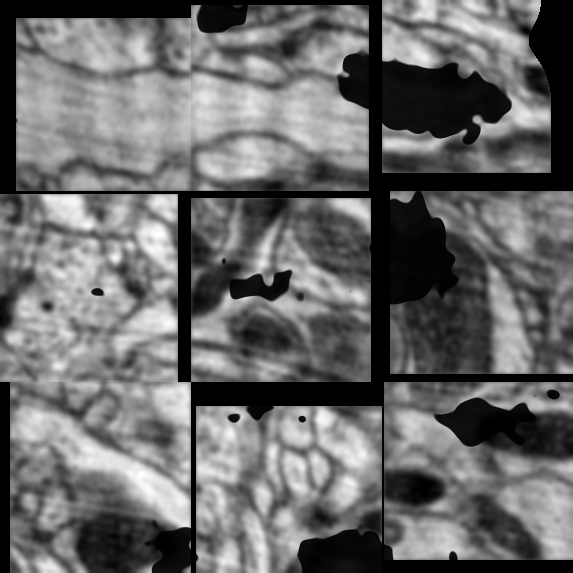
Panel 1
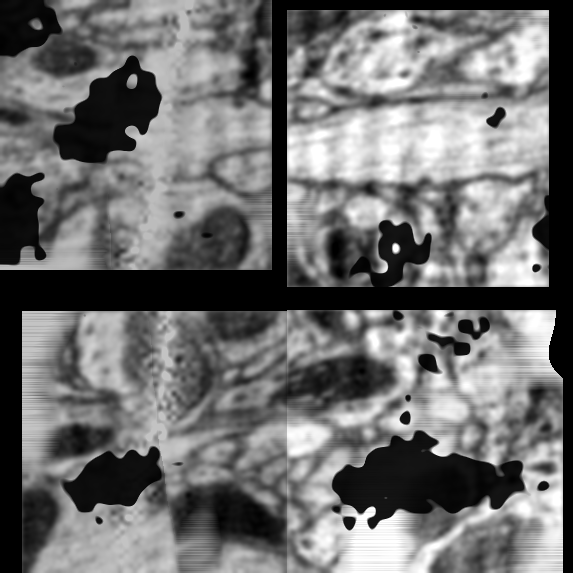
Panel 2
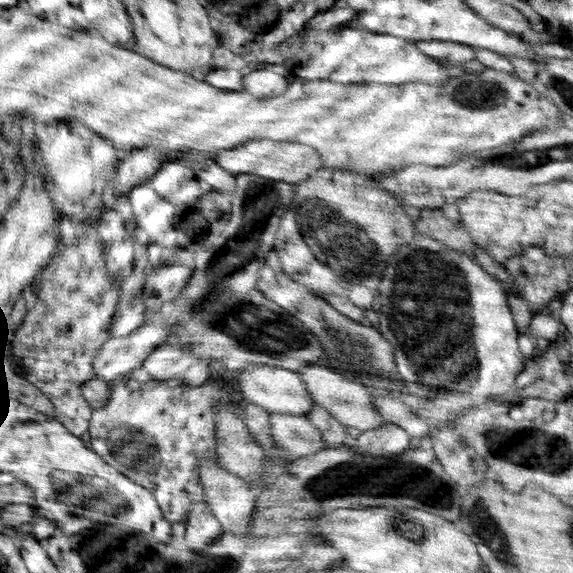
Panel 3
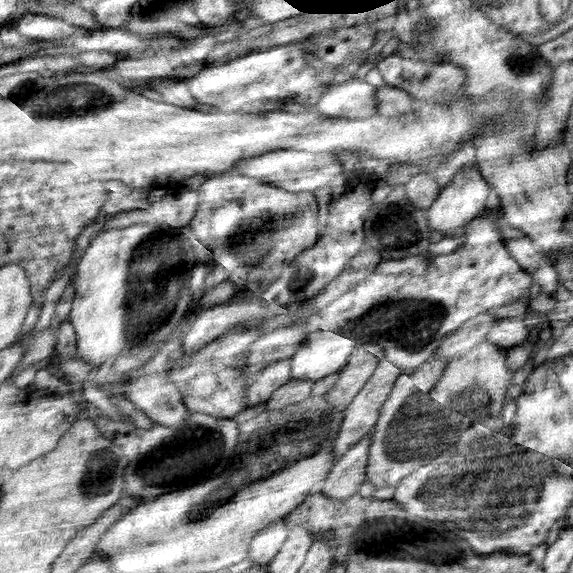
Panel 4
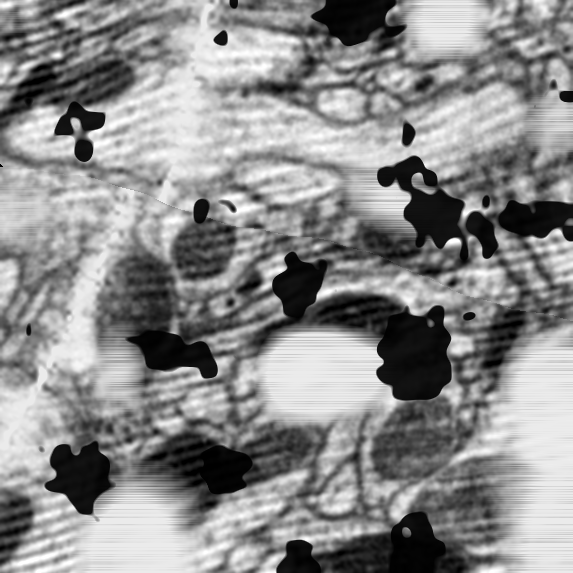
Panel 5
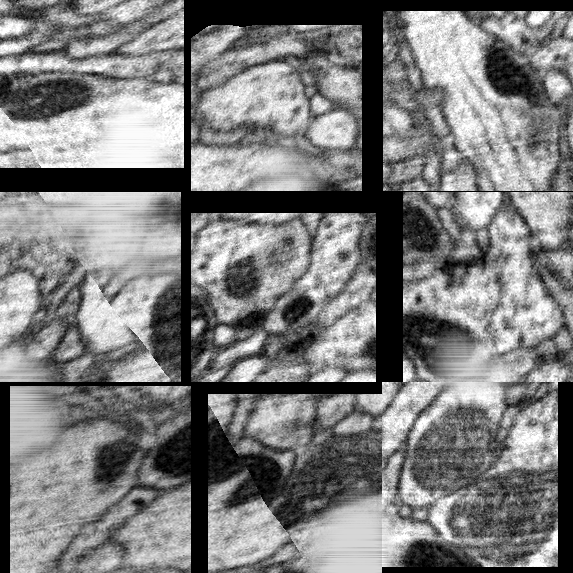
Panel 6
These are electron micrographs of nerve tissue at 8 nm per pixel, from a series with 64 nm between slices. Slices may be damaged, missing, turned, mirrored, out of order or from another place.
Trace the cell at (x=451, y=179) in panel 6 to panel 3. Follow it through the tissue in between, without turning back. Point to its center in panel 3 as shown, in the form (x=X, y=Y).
(x=157, y=217)

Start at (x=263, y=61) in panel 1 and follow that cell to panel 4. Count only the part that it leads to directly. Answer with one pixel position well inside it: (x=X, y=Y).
(x=354, y=100)

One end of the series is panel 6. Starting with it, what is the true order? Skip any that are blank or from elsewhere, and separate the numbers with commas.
6, 4, 5, 2, 3, 1

